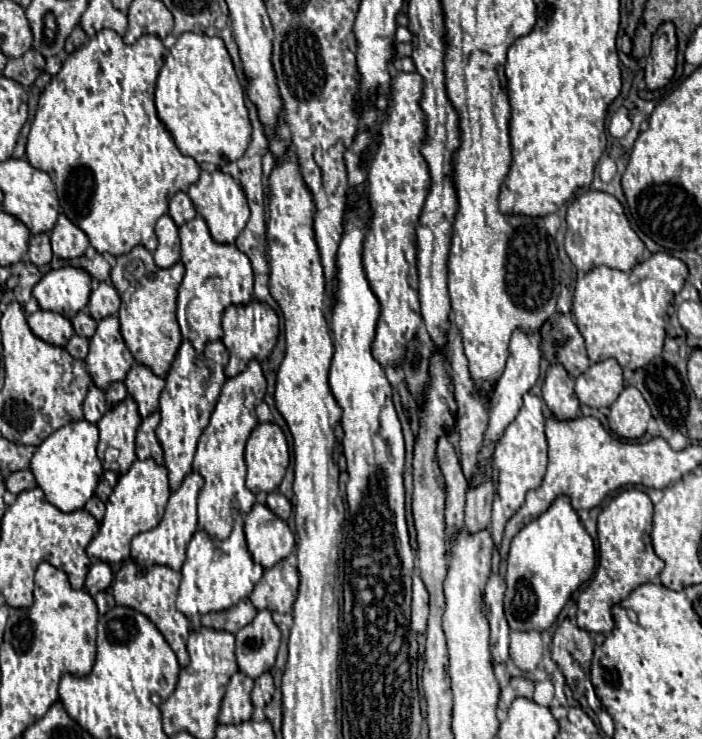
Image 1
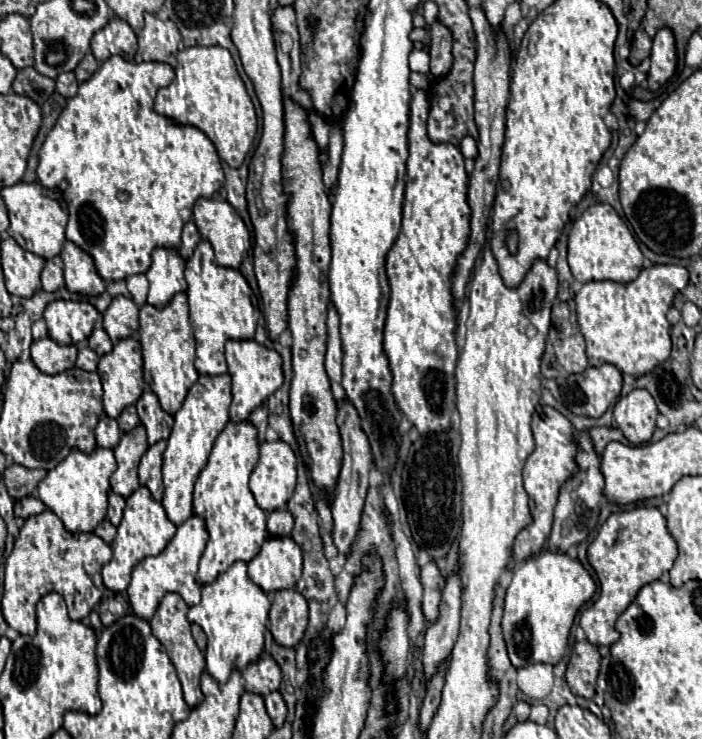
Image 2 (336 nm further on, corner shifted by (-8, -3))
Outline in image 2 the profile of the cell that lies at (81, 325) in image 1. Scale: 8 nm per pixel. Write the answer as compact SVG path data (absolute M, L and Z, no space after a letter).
M100 326L94 328L92 336L88 338L88 344L90 344L90 348L92 348L98 356L104 356L104 354L108 354L108 352L112 350L112 340L110 340L110 336L108 336Z

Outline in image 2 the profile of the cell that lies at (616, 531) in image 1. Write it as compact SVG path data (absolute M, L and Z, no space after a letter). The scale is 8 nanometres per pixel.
M636 506L612 514L602 524L596 542L588 548L588 562L600 580L600 596L580 614L580 626L586 638L596 646L614 644L620 638L614 626L616 618L628 608L644 584L660 580L674 566L676 554L676 542L666 530L666 520L658 508Z

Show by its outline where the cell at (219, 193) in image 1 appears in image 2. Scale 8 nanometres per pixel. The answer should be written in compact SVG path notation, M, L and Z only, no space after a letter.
M200 198L194 204L194 222L200 230L200 234L212 244L216 252L216 264L226 268L238 268L240 262L246 258L250 248L250 232L240 218L240 214L230 206L228 200L222 198Z

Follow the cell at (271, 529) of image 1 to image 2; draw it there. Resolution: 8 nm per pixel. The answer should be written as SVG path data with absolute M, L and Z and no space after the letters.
M270 536L248 562L248 576L264 592L294 588L302 574L302 550L288 536Z

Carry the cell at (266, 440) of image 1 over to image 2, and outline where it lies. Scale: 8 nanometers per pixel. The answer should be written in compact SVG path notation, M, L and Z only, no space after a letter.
M284 440L262 442L260 460L250 476L250 490L266 512L284 510L296 486L296 456Z

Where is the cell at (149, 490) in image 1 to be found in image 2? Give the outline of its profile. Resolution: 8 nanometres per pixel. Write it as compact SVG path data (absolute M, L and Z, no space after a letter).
M140 486L138 490L134 490L128 498L126 498L126 508L124 508L124 516L122 522L118 526L118 534L114 538L112 544L112 560L108 564L102 566L102 578L104 578L104 586L114 590L114 592L122 592L126 590L126 586L130 584L130 572L132 568L146 556L156 556L164 550L164 546L168 544L168 540L174 536L176 532L176 524L170 522L170 518L164 512L164 506L152 498L150 490L146 486Z

